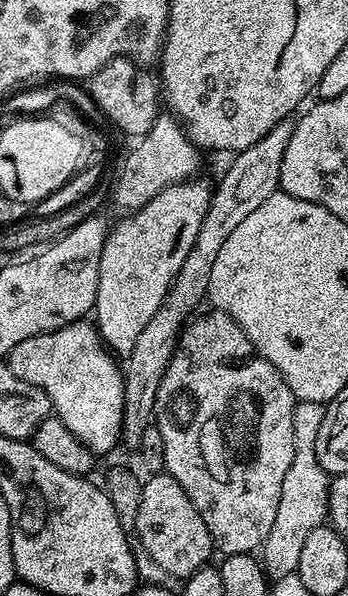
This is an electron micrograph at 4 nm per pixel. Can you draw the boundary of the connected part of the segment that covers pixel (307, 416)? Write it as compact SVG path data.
M296 402L293 413L293 460L285 471L281 485L281 500L277 505L276 518L272 530L261 546L261 560L268 578L279 580L292 576L299 568L302 544L309 532L326 522L328 511L328 487L330 474L317 459L317 437L320 435L321 421L324 419L326 406Z

